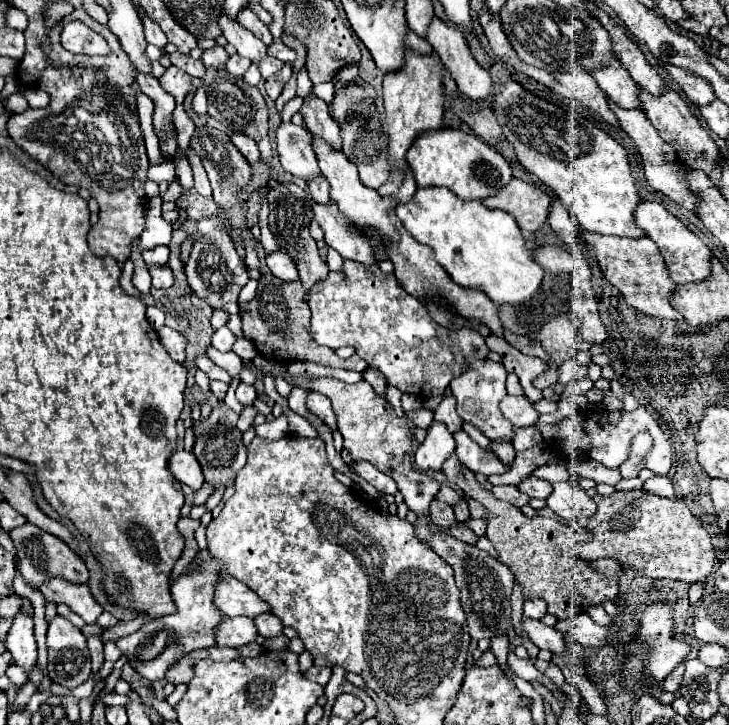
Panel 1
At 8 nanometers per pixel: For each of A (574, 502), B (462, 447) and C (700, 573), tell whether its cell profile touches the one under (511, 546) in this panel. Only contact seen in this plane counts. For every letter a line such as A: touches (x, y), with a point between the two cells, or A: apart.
A: touches (568, 521)
B: touches (464, 464)
C: touches (585, 541)

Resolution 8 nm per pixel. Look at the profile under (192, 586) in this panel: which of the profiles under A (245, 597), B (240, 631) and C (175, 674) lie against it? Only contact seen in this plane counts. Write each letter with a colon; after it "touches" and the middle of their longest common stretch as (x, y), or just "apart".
A: touches (213, 594)
B: touches (213, 631)
C: touches (167, 669)

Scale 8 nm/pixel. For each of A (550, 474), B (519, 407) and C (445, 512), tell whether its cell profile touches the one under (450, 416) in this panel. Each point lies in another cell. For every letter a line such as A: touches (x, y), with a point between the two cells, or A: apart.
A: apart
B: apart
C: apart

